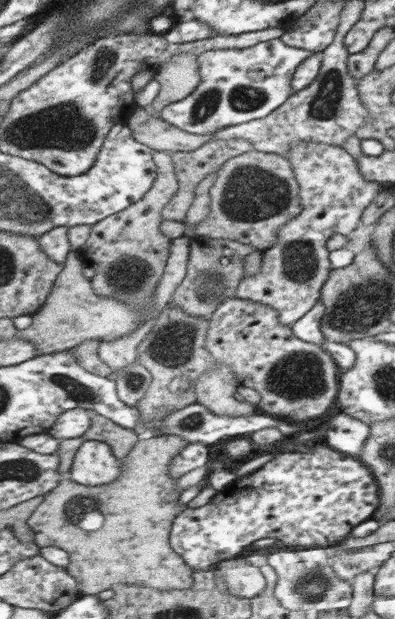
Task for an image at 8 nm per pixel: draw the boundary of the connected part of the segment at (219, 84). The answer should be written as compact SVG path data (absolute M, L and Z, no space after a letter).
M281 38L259 42L241 50L207 50L197 56L197 70L201 72L199 86L183 100L165 106L157 116L189 134L215 134L227 126L263 120L293 94L293 74L297 66L309 58L309 50L293 48Z

